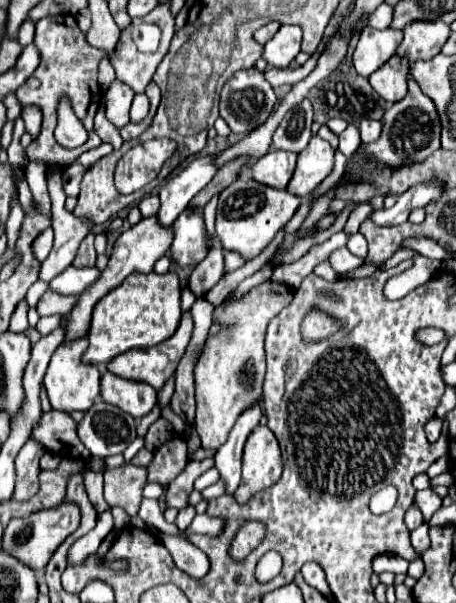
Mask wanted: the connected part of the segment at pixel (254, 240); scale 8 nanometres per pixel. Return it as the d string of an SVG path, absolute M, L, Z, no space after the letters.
M236 179L228 185L218 197L216 211L216 233L226 251L238 251L246 259L254 259L274 237L276 233L294 217L302 199L288 193L286 189L272 189L256 181Z

